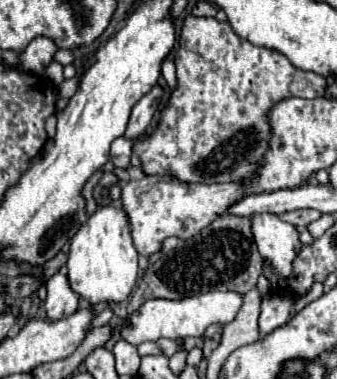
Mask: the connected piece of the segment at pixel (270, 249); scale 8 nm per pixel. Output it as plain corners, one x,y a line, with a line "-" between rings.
260,213
252,215
252,233
264,261
270,263
272,273
288,279
292,263
302,249
300,233
294,225
280,221
278,215

